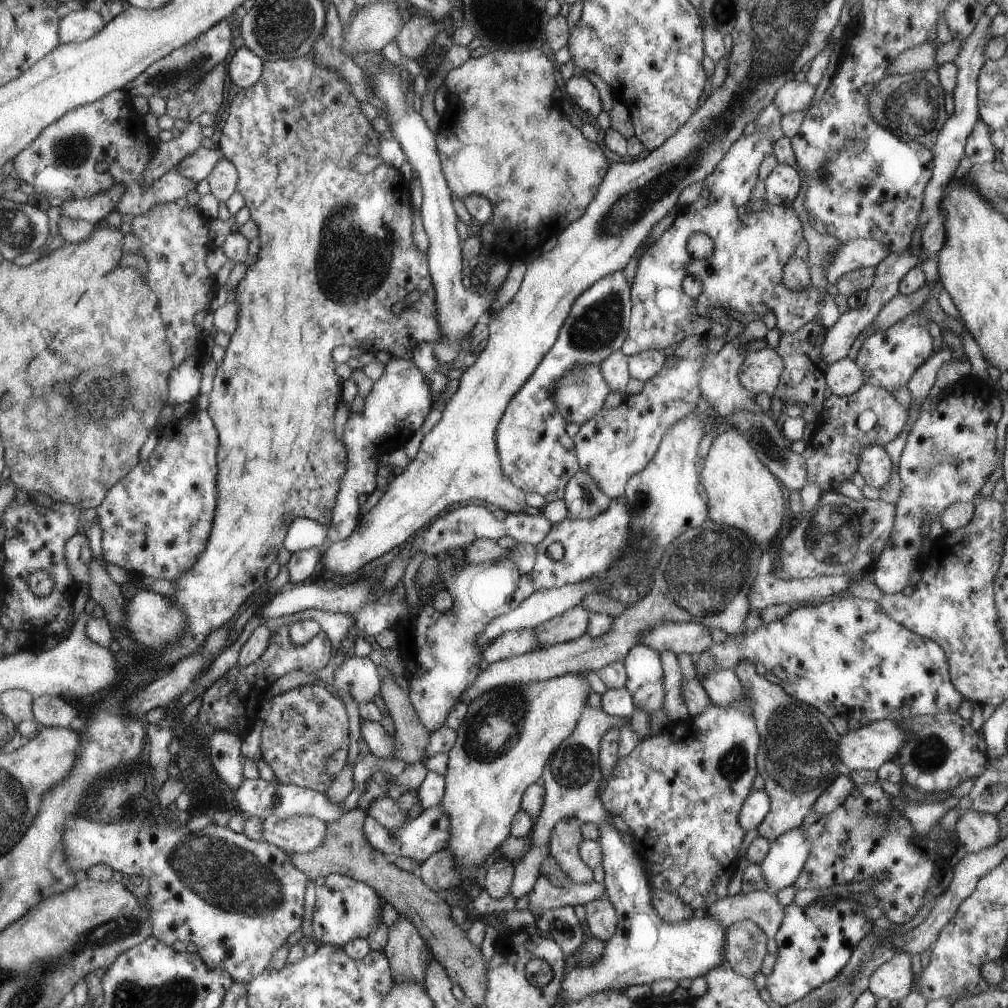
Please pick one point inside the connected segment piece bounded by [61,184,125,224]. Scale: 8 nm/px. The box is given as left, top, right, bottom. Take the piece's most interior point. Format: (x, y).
(94, 208)

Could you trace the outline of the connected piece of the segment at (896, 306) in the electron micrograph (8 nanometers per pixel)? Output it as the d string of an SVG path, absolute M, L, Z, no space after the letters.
M927 282L924 287L918 288L915 292L908 295L900 295L895 293L895 296L874 316L873 330L882 331L890 327L893 323L900 321L910 312L915 311L923 304L925 297L928 294Z

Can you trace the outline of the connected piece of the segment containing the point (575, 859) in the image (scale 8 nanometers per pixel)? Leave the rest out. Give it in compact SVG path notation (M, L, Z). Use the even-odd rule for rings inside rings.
M565 817L559 819L551 828L548 840L548 854L551 855L561 870L570 878L571 883L581 884L592 879L592 870L580 859L578 848L583 836L580 831L581 822L575 817Z

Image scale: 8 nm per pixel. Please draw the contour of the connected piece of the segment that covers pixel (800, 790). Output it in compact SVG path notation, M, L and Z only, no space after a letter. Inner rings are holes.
M751 661L737 663L733 671L740 679L744 689L744 696L751 704L752 715L760 735L759 750L756 752L756 772L764 780L764 791L770 800L768 814L756 826L758 836L770 843L779 838L785 831L799 826L804 816L811 810L821 794L832 784L837 775L847 775L849 770L840 761L839 734L833 730L827 717L808 704L795 700L780 687L767 681L757 674Z

